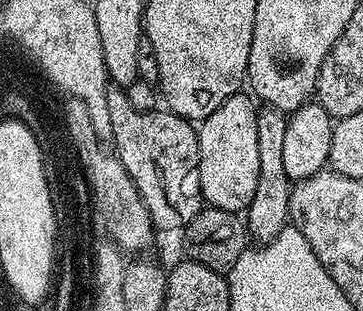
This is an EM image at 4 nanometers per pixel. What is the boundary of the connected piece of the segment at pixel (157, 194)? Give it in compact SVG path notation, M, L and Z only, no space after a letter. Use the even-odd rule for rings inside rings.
M112 85L107 99L114 153L118 154L121 164L125 164L125 172L129 172L133 184L137 184L137 192L141 192L145 208L149 208L151 222L160 231L182 231L205 206L199 179L196 127L166 108L135 110L122 86Z

